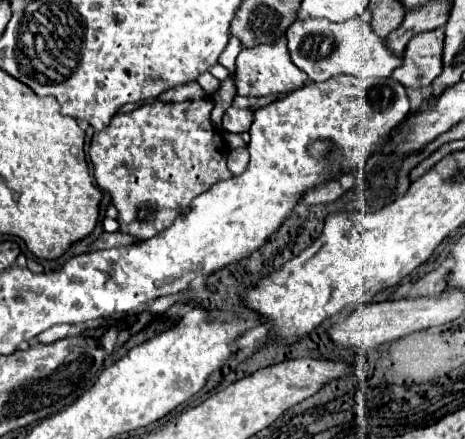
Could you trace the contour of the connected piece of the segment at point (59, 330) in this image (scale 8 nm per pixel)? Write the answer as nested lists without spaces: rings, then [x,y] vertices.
[[[56,324],[48,330],[44,330],[42,334],[38,334],[38,340],[44,342],[44,344],[50,344],[50,342],[56,342],[60,338],[66,338],[66,336],[72,336],[80,330],[80,326],[74,326],[74,324]]]

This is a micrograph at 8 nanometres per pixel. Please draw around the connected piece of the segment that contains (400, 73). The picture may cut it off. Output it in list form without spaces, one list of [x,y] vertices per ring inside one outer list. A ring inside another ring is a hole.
[[[442,28],[422,32],[412,38],[402,54],[402,66],[392,72],[392,78],[406,88],[426,88],[442,72]]]

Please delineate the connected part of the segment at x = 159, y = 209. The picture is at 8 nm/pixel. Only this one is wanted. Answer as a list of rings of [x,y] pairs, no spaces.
[[[210,98],[166,104],[166,102],[152,102],[144,104],[128,114],[116,114],[108,128],[96,132],[90,142],[90,160],[94,166],[94,178],[98,186],[112,196],[112,204],[118,210],[118,224],[120,232],[130,234],[138,240],[148,240],[154,232],[160,232],[172,224],[176,216],[180,216],[194,196],[206,192],[212,184],[220,180],[232,178],[232,172],[226,166],[228,146],[222,140],[220,132],[212,128],[210,112],[214,102]]]

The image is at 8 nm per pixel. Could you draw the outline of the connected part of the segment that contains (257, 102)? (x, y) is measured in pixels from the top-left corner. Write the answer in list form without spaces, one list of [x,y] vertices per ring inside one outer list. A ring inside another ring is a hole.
[[[236,96],[232,106],[236,108],[250,108],[250,106],[264,106],[264,104],[270,104],[272,100],[276,98],[282,98],[282,96],[272,96],[272,98],[244,98],[244,96]]]

